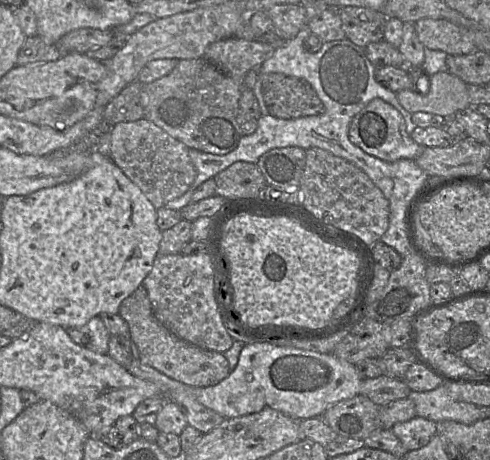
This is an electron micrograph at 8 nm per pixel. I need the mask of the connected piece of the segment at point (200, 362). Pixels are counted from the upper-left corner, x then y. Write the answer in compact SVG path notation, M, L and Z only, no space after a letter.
M139 286L125 298L118 314L127 322L129 337L139 351L139 361L163 373L167 377L191 387L214 386L231 372L224 354L192 345L170 332L154 316L148 292Z

